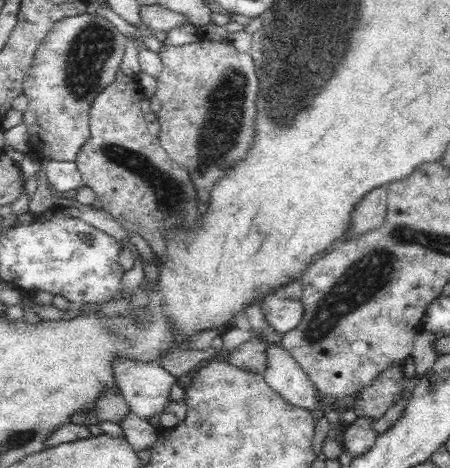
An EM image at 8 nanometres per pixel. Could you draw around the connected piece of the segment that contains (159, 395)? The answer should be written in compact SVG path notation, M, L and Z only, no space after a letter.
M118 362L116 364L116 375L122 389L122 396L125 398L131 413L138 418L150 420L152 416L166 413L168 407L174 405L170 400L170 390L176 383L177 377L172 375L168 366L160 362Z

